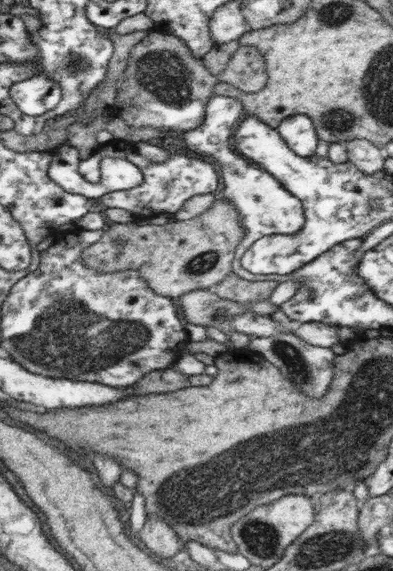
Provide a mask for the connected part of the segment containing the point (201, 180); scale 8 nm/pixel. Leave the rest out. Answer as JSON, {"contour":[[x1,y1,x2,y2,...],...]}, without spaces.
{"contour":[[112,139,103,145,100,145,96,151,86,158,86,161,80,160,79,173,84,175,92,175,92,173,100,173,100,159,106,157,115,157,126,159,141,170,142,184,132,189,124,191,108,192,100,197,102,203,106,207,125,209,130,211,137,218,148,220,151,216,157,216,161,213,176,213,182,209,185,201,188,201,193,195,204,195,214,193,218,189,218,172,214,169,214,165,204,159,196,159,195,157,176,157,176,154,169,155,164,162,152,162,148,158,144,158,142,154,136,151,134,145,124,143,124,140]]}

